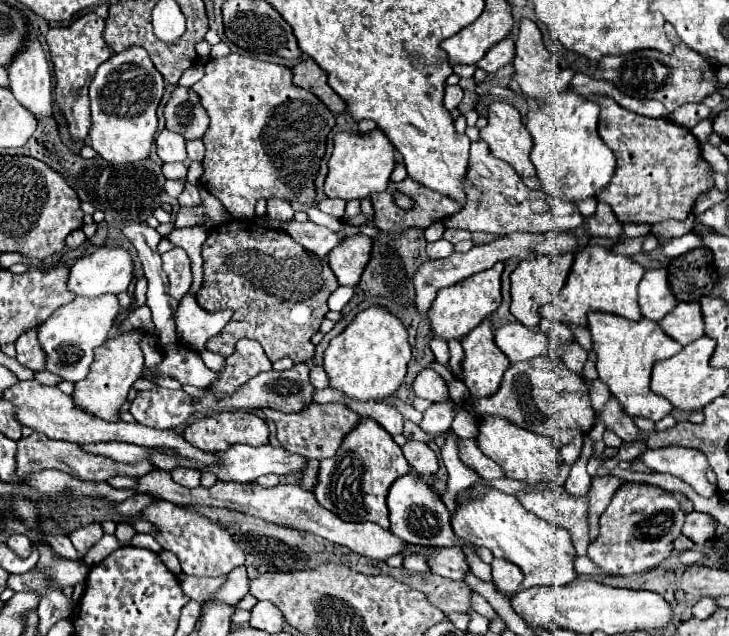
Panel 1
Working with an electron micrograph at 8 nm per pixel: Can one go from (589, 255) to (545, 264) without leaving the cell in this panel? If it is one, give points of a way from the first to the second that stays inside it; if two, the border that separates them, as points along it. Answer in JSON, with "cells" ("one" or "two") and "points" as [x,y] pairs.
{"cells":"two","points":[[540,316],[541,307],[553,302],[553,299],[556,299],[563,290],[574,261],[574,252]]}

